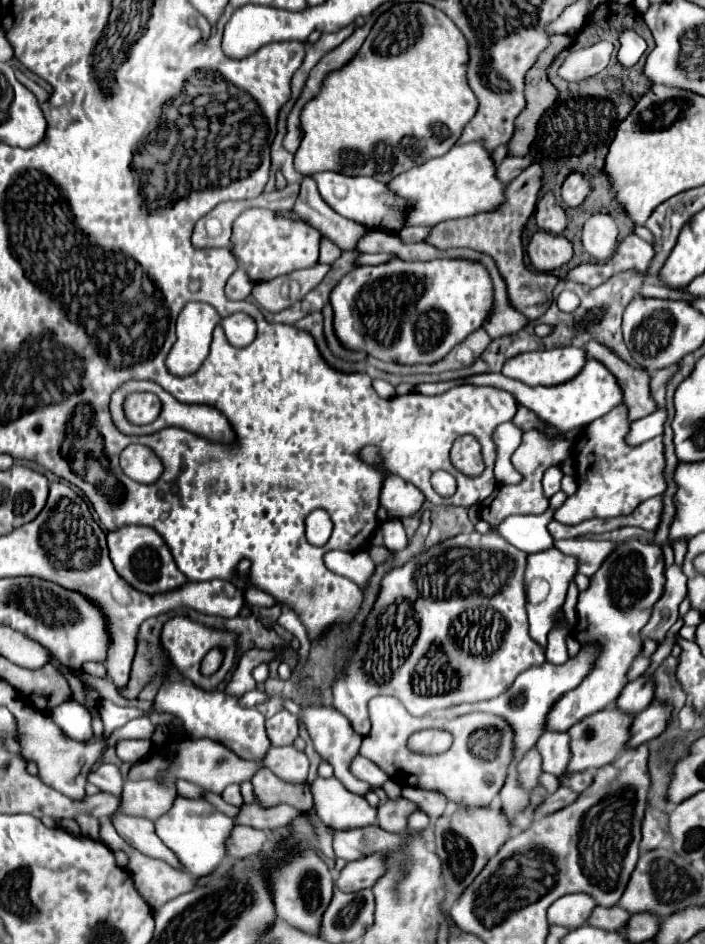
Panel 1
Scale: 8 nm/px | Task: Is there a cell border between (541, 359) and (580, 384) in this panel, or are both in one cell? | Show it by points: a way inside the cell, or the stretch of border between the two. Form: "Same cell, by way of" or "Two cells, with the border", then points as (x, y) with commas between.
Two cells, with the border (502, 374), (516, 380), (521, 380), (524, 384), (528, 384), (528, 386), (555, 386), (571, 380), (582, 370), (586, 362)

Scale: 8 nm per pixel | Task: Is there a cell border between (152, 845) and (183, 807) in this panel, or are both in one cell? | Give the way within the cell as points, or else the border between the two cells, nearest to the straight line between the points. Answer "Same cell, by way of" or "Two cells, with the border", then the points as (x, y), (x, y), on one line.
Two cells, with the border (154, 823), (156, 834), (178, 856), (182, 866), (184, 866), (184, 871)

